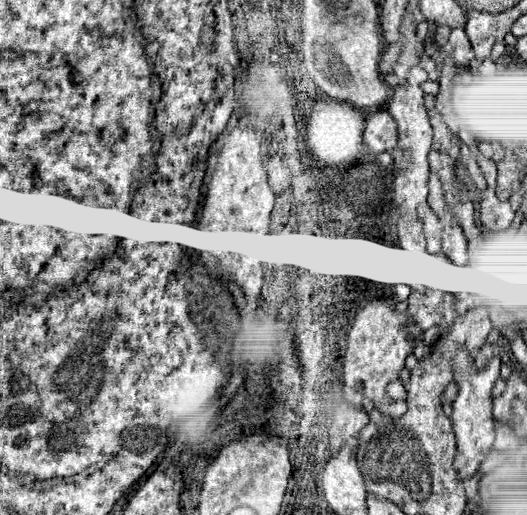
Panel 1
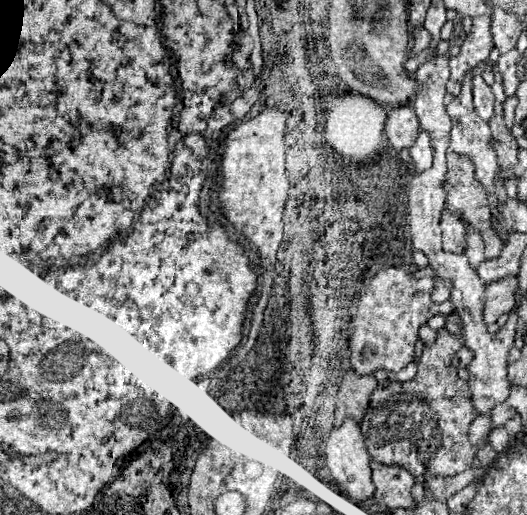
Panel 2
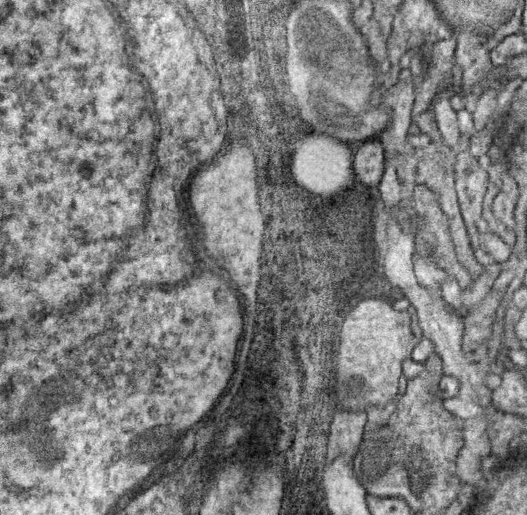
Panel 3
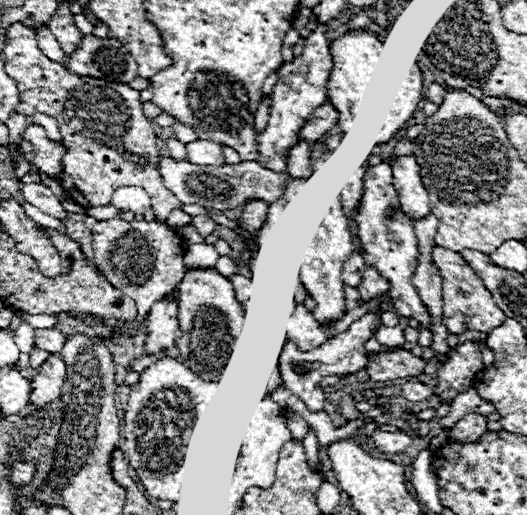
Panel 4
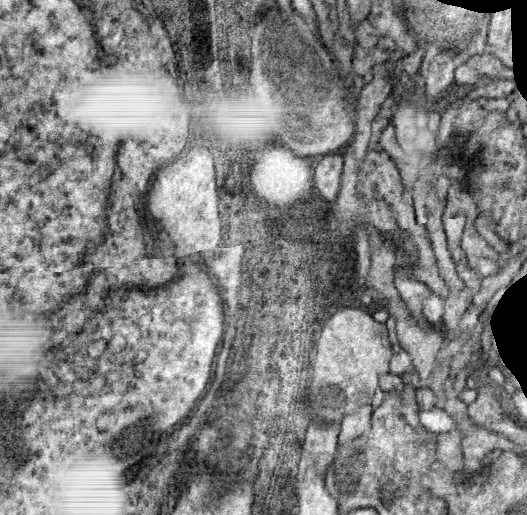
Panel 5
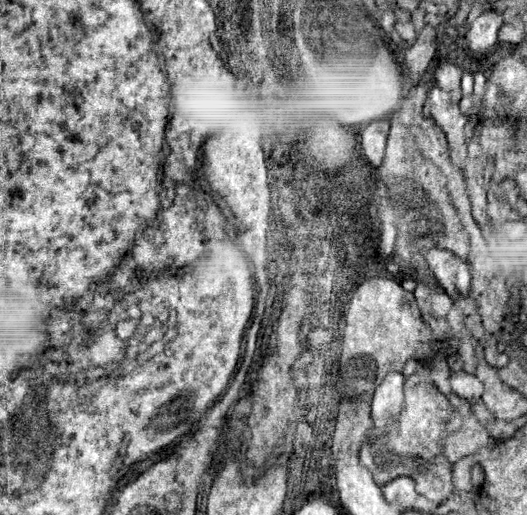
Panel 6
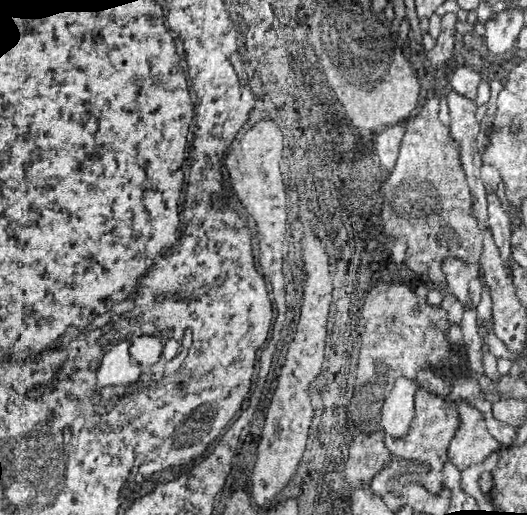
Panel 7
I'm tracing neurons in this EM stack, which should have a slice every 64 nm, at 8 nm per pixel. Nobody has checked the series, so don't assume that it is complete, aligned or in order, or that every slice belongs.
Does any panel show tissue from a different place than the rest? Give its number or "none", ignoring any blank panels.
4

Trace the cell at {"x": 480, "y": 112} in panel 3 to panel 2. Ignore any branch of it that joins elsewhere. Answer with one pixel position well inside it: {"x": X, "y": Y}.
{"x": 511, "y": 103}

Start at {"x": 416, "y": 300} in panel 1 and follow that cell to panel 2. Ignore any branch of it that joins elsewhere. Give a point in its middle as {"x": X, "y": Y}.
{"x": 442, "y": 293}

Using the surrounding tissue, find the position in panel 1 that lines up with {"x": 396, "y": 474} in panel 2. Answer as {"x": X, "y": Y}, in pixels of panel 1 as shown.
{"x": 391, "y": 513}

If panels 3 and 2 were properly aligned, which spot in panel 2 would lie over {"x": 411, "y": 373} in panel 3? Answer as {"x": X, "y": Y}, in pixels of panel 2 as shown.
{"x": 427, "y": 341}

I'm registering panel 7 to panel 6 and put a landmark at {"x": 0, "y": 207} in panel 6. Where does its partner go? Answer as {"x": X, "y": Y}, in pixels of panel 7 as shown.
{"x": 18, "y": 223}

